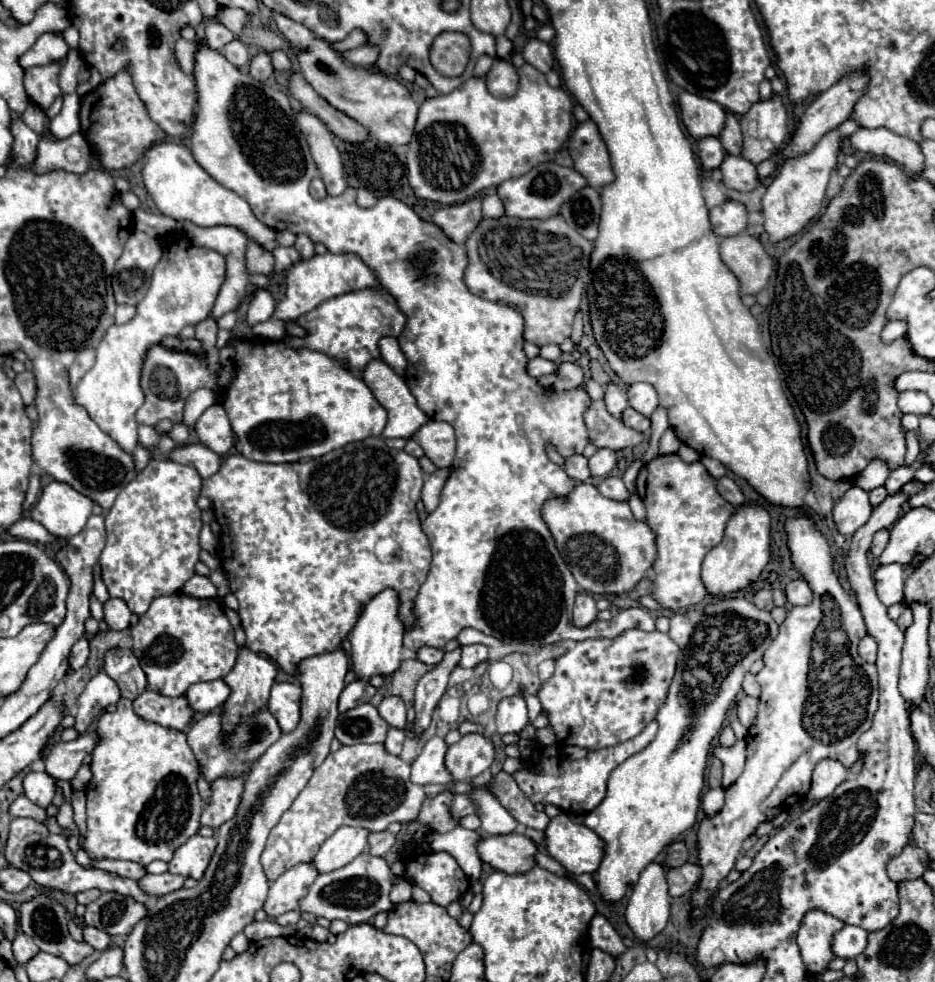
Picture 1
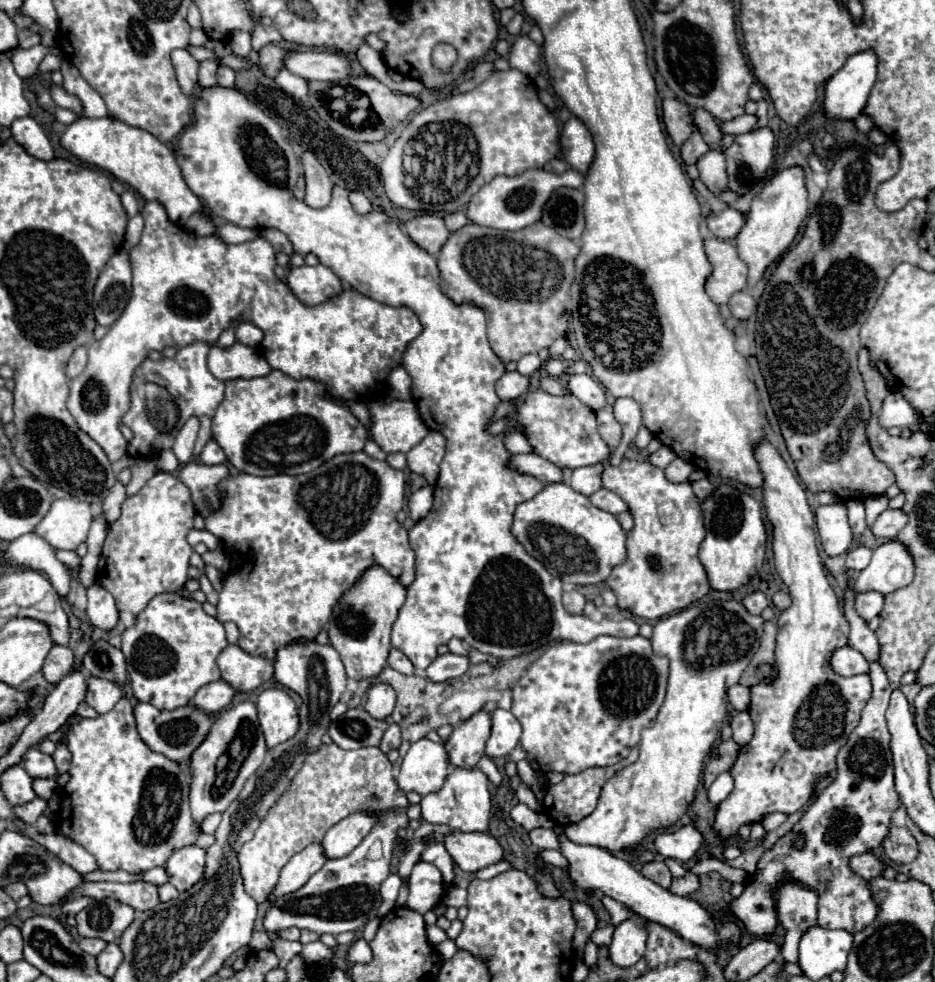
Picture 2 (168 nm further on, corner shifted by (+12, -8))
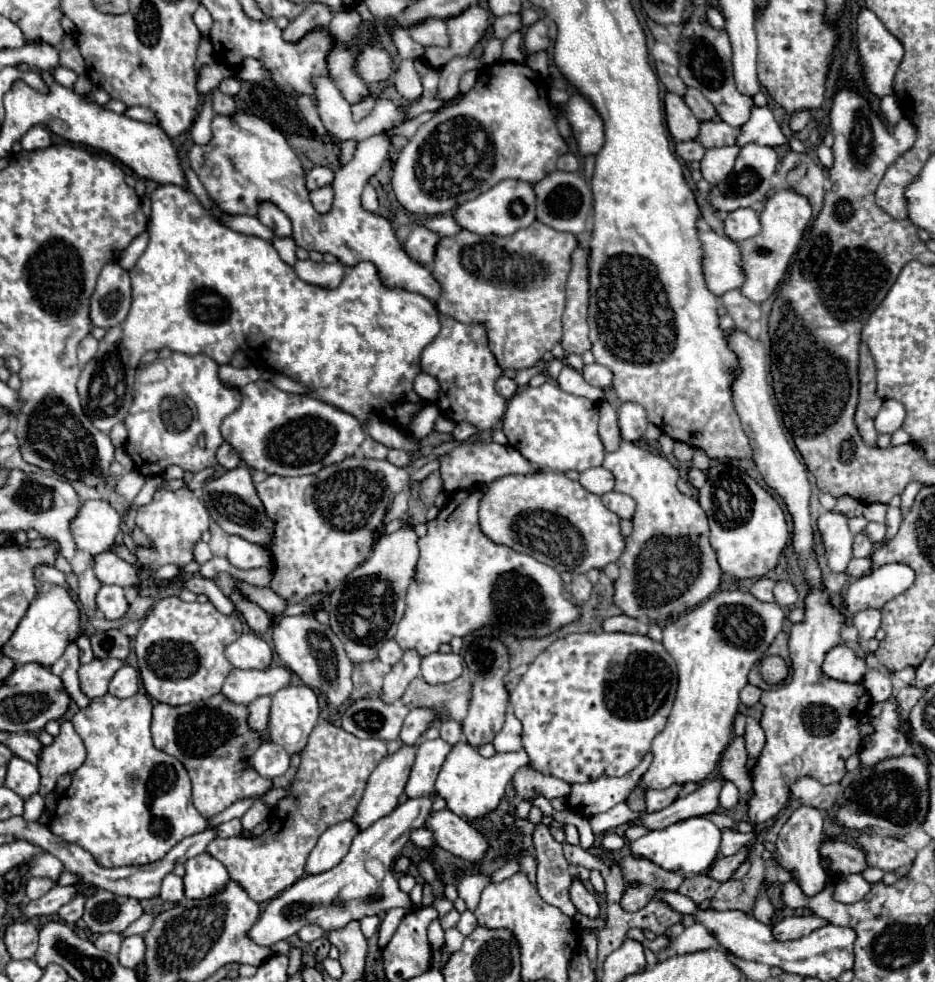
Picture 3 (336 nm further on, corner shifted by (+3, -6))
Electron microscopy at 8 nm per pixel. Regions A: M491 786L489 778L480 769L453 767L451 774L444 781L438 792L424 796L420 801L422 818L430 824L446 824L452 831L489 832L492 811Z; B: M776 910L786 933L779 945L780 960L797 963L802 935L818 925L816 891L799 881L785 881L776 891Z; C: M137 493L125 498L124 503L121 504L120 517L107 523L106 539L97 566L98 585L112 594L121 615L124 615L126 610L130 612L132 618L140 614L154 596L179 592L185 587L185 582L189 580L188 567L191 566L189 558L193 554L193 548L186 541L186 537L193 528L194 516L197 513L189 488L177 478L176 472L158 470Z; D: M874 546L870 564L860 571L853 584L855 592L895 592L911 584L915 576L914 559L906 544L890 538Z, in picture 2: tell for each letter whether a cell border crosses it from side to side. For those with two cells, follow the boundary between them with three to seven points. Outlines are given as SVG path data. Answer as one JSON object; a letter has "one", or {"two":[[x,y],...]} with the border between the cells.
{"A":"one","B":"one","C":"one","D":"one"}

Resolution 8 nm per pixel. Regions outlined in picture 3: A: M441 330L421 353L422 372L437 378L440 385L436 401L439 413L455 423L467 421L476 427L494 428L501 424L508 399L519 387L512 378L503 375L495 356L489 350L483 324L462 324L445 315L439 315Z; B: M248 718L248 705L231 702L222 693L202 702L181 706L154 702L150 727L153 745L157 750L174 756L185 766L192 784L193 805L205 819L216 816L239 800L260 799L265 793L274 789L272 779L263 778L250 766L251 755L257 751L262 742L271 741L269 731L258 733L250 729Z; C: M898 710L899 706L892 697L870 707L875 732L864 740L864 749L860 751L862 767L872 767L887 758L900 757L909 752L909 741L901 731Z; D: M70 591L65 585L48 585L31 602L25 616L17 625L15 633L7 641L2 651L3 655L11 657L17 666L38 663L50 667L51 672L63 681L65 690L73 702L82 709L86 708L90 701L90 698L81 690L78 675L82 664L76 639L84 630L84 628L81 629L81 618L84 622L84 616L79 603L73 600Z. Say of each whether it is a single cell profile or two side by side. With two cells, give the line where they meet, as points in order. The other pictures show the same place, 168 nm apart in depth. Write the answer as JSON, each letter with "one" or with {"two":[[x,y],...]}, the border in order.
{"A":{"two":[[502,374],[496,380],[494,389],[507,399]]},"B":"one","C":"one","D":{"two":[[75,642],[71,641],[50,667]]}}

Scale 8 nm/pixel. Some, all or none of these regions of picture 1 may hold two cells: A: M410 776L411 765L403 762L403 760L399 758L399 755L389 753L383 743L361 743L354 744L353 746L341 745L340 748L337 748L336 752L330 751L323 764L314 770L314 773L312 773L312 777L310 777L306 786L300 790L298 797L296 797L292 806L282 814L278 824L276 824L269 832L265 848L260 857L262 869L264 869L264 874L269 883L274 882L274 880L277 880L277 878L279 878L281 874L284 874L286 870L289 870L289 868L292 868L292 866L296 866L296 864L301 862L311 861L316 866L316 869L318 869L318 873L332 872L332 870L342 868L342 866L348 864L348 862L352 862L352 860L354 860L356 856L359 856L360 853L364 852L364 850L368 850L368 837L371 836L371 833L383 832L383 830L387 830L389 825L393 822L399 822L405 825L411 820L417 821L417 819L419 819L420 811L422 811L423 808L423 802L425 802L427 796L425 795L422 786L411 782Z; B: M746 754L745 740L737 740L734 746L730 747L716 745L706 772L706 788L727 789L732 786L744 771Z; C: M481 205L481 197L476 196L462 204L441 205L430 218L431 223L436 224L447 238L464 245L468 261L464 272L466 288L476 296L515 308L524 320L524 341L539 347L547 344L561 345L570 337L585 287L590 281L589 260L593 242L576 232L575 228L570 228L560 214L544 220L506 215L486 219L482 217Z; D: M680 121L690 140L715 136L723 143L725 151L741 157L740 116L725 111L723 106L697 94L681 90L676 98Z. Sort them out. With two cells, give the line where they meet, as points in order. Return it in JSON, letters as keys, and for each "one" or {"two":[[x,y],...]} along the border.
{"A":{"two":[[370,833],[365,827],[342,825],[319,846],[311,861]]},"B":{"two":[[712,756],[717,757],[721,761],[721,786]]},"C":{"two":[[483,219],[475,226],[463,244]]},"D":{"two":[[726,111],[722,129],[716,136]]}}

